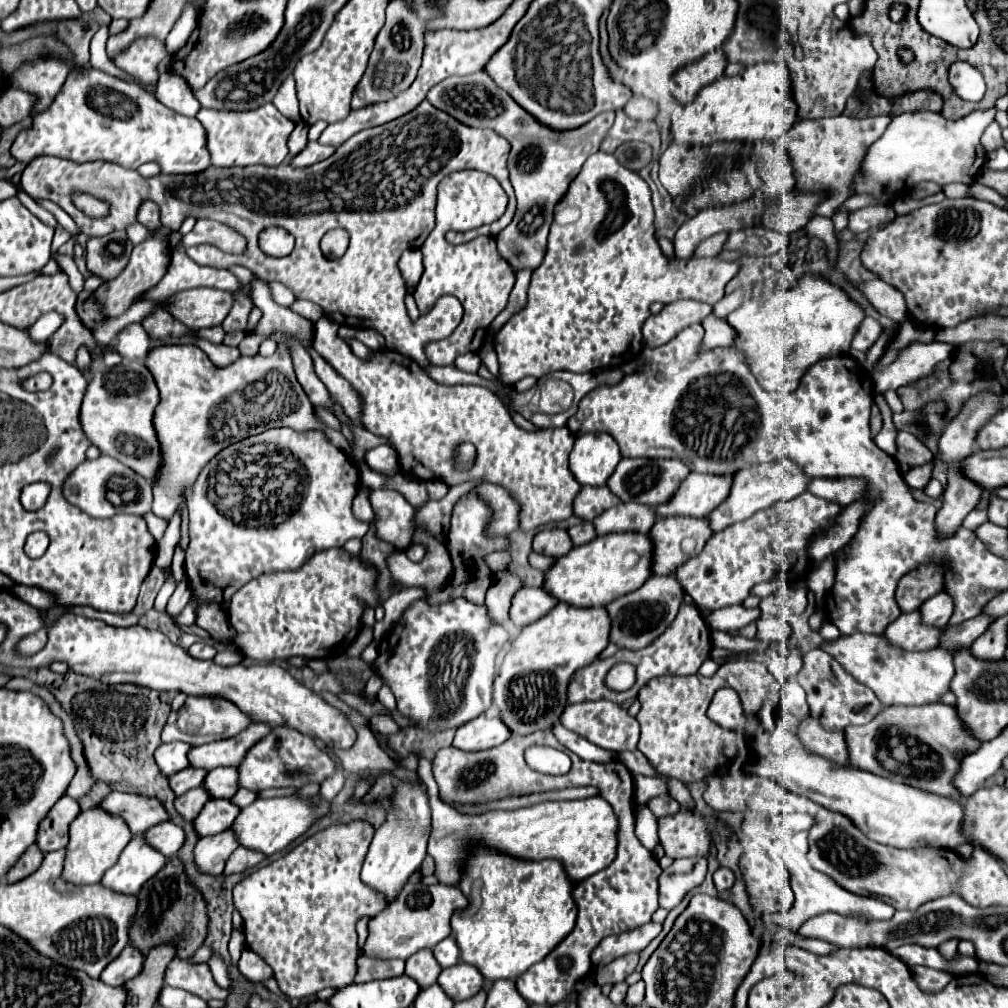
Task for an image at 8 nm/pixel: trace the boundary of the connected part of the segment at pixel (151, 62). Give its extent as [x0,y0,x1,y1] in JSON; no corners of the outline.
[112,36,168,86]

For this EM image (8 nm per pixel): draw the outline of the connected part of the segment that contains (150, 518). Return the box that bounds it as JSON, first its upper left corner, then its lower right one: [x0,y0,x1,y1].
[144,512,168,540]

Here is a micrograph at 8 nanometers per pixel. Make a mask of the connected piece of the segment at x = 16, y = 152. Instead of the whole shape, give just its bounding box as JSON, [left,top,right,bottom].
[12,64,210,174]

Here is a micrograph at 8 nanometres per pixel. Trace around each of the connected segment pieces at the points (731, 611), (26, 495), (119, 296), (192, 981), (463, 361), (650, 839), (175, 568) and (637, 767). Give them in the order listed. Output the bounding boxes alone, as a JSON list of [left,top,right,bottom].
[[706,606,760,632],[20,483,51,511],[96,236,170,316],[164,958,228,1000],[456,354,480,374],[636,804,658,850],[172,543,185,585],[618,750,654,776]]

